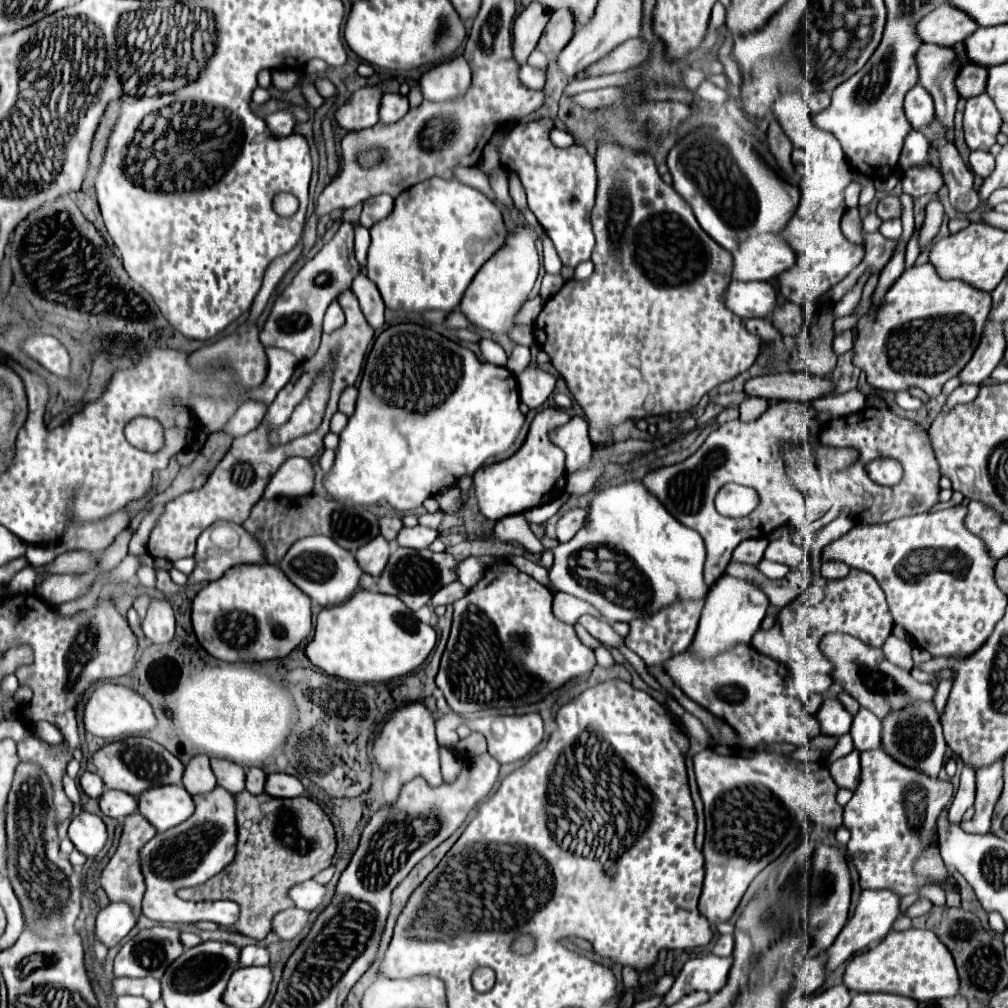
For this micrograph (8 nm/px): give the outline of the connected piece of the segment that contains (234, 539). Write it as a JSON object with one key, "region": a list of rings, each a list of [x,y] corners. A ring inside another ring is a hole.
{"region":[[[216,521],[198,537],[194,559],[196,559],[196,567],[188,575],[188,583],[210,583],[220,579],[224,571],[228,571],[234,565],[264,563],[264,553],[260,543],[252,535],[248,535],[242,525],[236,525],[230,521]]]}

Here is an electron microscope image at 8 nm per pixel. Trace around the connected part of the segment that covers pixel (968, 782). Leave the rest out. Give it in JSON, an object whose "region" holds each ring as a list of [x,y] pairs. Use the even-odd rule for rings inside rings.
{"region":[[[964,767],[962,777],[960,777],[960,787],[958,787],[958,791],[954,795],[954,801],[950,805],[950,821],[958,823],[964,815],[964,811],[974,805],[974,799],[976,799],[974,771],[970,767]]]}

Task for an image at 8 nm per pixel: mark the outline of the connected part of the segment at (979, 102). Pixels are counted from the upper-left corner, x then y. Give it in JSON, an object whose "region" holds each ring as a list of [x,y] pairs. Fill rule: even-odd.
{"region":[[[986,93],[966,101],[964,135],[966,135],[966,145],[970,149],[988,151],[996,143],[996,135],[1000,133],[1000,123],[1002,123],[1000,113],[996,111],[996,105]]]}

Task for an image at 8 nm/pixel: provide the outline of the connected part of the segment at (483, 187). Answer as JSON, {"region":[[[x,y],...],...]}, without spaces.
{"region":[[[458,167],[454,173],[456,173],[456,179],[464,181],[464,183],[470,185],[470,187],[476,187],[480,193],[484,193],[484,195],[488,195],[492,201],[496,201],[494,191],[492,191],[492,187],[490,187],[488,175],[484,175],[478,167],[468,167],[468,169]]]}

